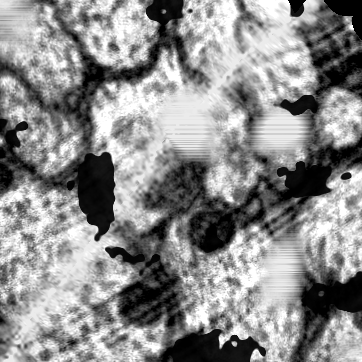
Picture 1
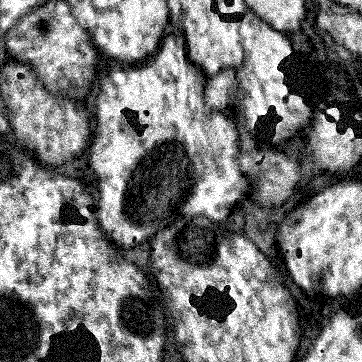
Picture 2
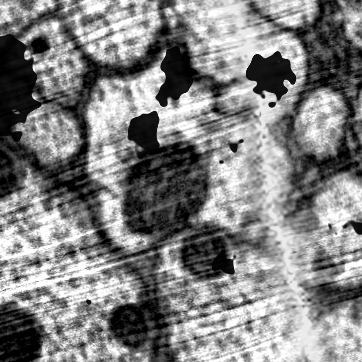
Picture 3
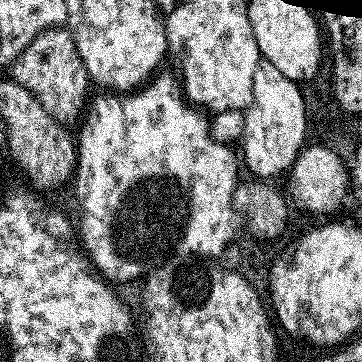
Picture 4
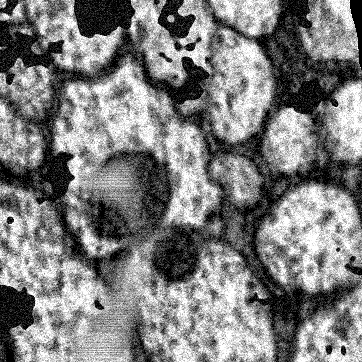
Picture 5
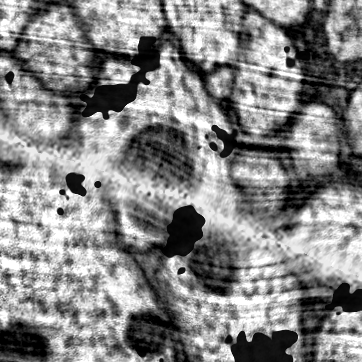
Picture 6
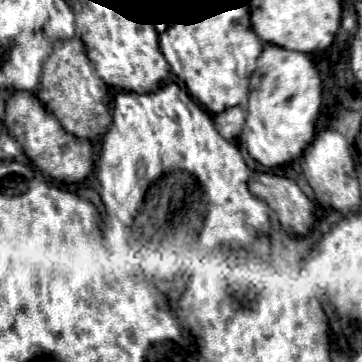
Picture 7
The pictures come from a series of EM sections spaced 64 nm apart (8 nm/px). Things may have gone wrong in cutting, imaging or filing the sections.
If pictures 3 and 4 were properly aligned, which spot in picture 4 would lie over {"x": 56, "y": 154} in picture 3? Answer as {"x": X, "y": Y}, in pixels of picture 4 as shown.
{"x": 49, "y": 176}

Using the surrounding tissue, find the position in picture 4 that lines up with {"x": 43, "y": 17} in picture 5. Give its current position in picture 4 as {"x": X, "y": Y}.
{"x": 86, "y": 24}

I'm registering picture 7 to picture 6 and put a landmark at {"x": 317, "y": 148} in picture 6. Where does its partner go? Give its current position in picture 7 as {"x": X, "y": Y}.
{"x": 337, "y": 181}

